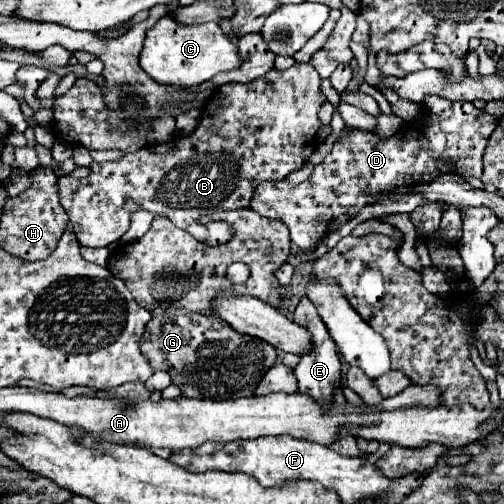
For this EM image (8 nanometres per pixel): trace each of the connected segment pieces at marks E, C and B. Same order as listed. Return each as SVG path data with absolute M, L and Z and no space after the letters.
M301 297L299 299L299 305L293 313L293 321L301 327L305 327L307 331L311 331L311 351L303 353L299 357L299 363L297 367L293 369L297 381L299 381L299 393L303 395L309 395L311 399L315 399L319 405L323 405L325 409L333 403L333 397L335 397L335 389L341 385L341 361L337 357L337 347L333 343L333 339L329 337L329 331L325 327L325 323L321 321L319 313L315 311L315 305L307 299L307 297Z
M165 15L147 31L139 63L143 71L147 71L147 75L151 75L157 83L169 83L189 89L213 79L217 73L239 69L243 59L217 23L181 25L173 17Z
M295 63L285 73L271 71L251 83L221 85L207 99L203 117L193 133L175 137L169 143L145 145L135 153L123 155L119 161L93 161L89 167L91 173L85 179L59 177L59 203L69 215L69 221L73 221L77 241L87 247L107 247L127 233L131 215L141 209L153 215L167 215L175 227L191 233L193 229L189 227L195 227L201 215L249 207L253 189L259 183L285 179L289 173L301 169L309 161L317 143L317 131L321 127L317 113L325 101L323 93L319 91L319 81L321 77L311 63Z

